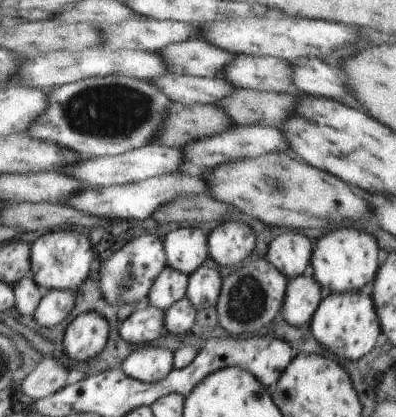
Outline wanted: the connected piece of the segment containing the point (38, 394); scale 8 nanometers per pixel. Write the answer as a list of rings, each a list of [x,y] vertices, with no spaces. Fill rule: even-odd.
[[[43,356],[34,370],[22,381],[22,391],[34,401],[48,397],[66,386],[69,369],[59,357]]]

